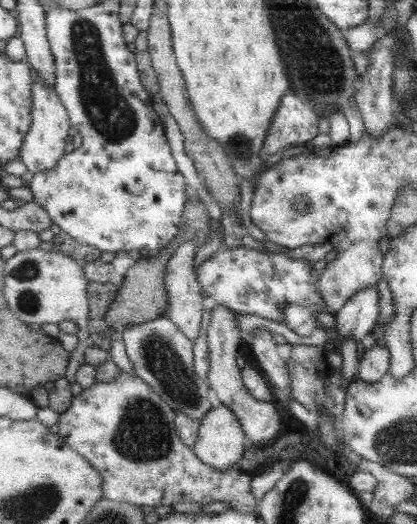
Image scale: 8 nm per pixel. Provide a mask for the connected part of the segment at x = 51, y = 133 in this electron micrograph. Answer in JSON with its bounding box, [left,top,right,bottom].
[20,72,74,175]

